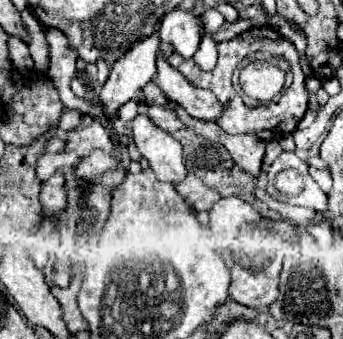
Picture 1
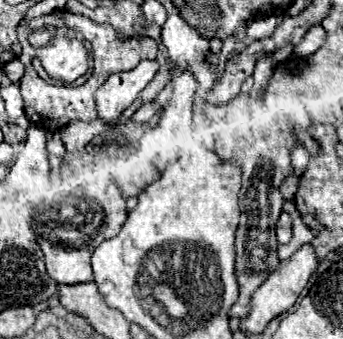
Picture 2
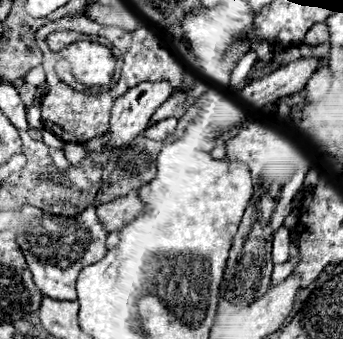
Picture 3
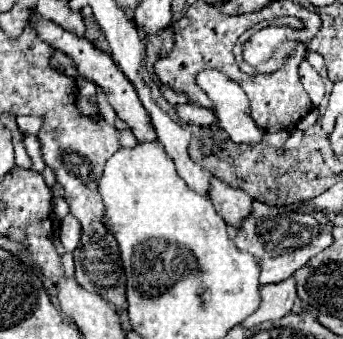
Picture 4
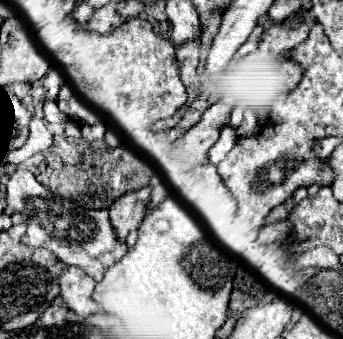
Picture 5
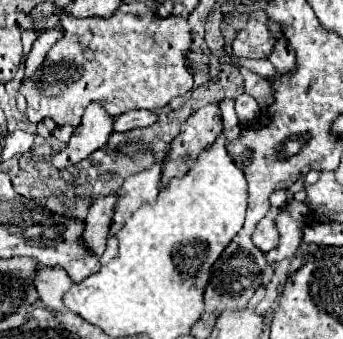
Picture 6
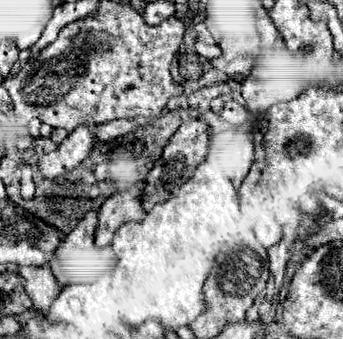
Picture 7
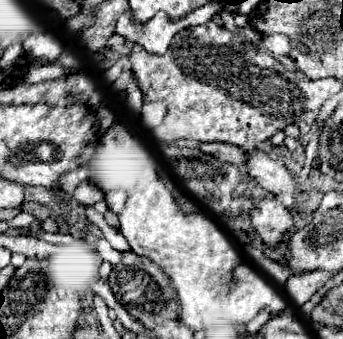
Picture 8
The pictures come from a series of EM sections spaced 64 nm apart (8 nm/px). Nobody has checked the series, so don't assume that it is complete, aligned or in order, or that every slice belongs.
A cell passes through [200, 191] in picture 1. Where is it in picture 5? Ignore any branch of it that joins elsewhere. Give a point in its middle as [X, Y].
[127, 213]

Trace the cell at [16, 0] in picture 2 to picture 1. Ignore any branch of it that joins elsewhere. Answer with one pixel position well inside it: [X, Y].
[305, 1]

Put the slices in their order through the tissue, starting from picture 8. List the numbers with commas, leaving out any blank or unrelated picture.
8, 7, 6, 5, 4, 3, 2, 1

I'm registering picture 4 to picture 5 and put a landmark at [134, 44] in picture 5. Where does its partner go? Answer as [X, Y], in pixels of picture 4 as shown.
[207, 27]

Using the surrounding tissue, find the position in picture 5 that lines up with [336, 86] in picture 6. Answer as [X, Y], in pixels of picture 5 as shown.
[342, 103]

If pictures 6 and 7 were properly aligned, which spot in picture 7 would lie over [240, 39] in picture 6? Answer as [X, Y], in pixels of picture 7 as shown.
[232, 44]

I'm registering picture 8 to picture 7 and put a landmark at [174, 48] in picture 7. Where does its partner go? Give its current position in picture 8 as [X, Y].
[136, 78]

